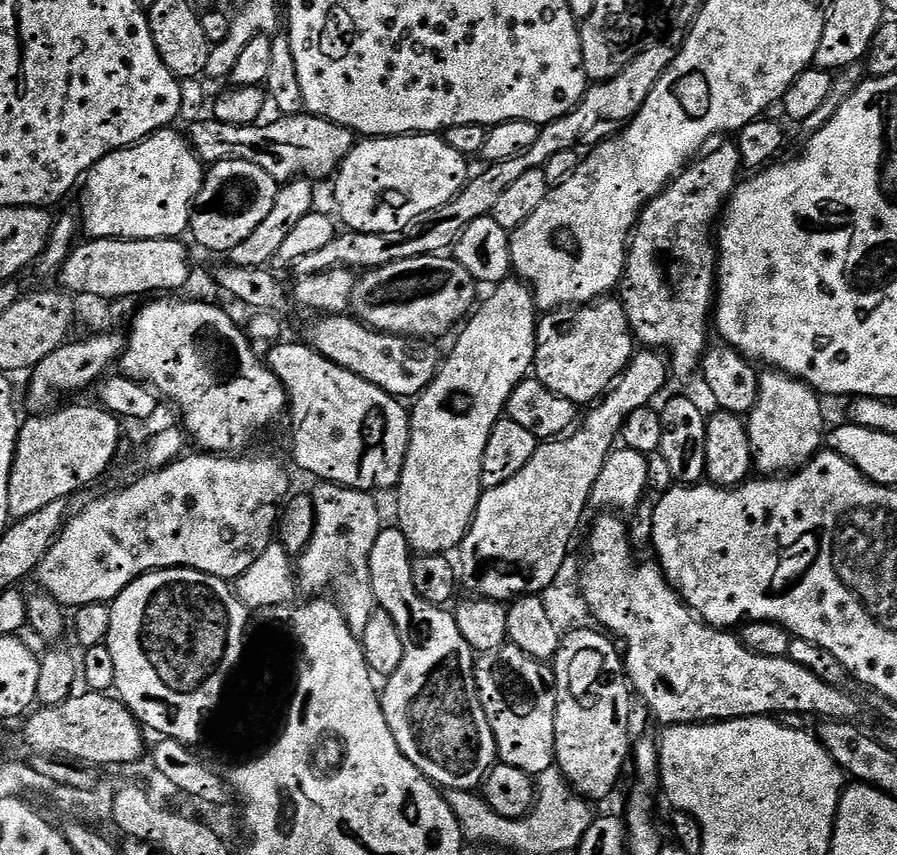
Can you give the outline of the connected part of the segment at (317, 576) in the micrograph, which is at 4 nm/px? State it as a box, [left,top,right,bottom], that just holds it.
[295,482,382,633]

